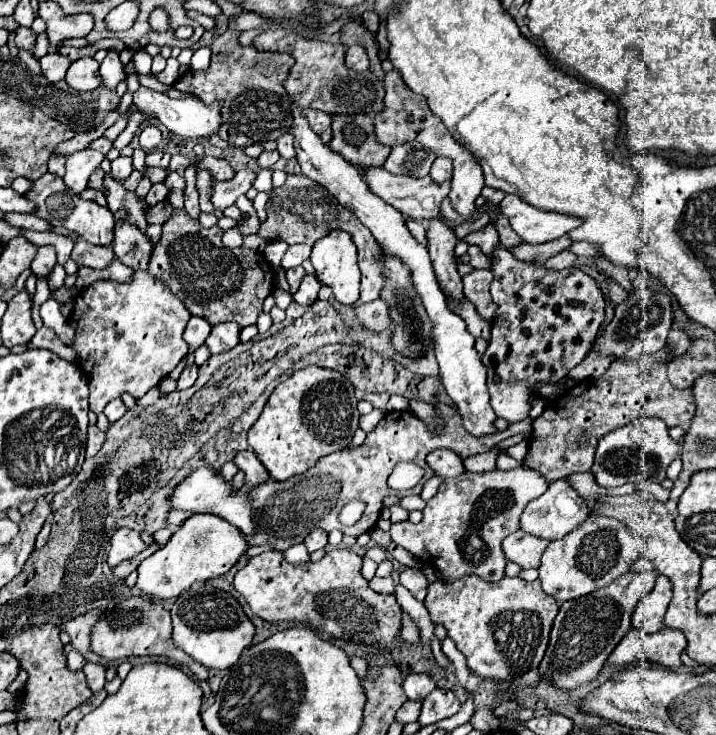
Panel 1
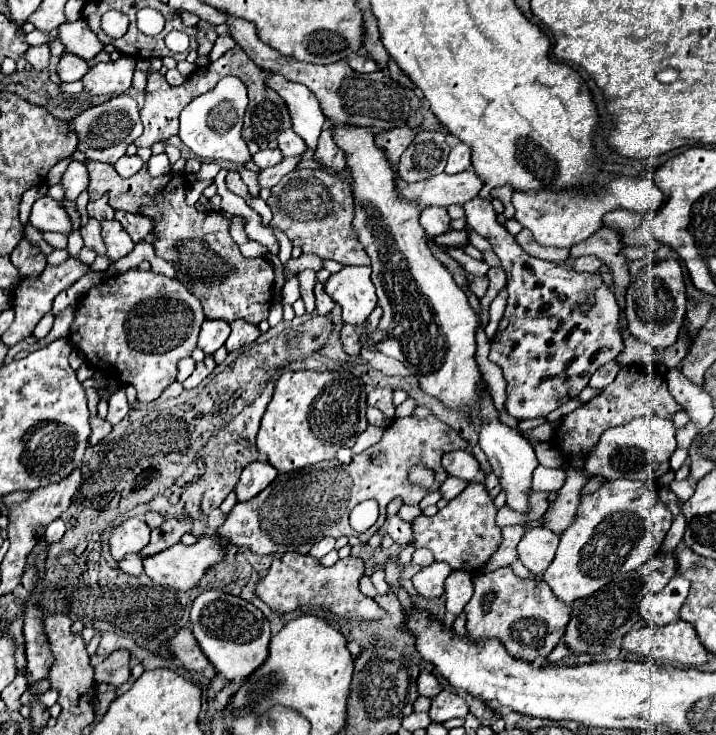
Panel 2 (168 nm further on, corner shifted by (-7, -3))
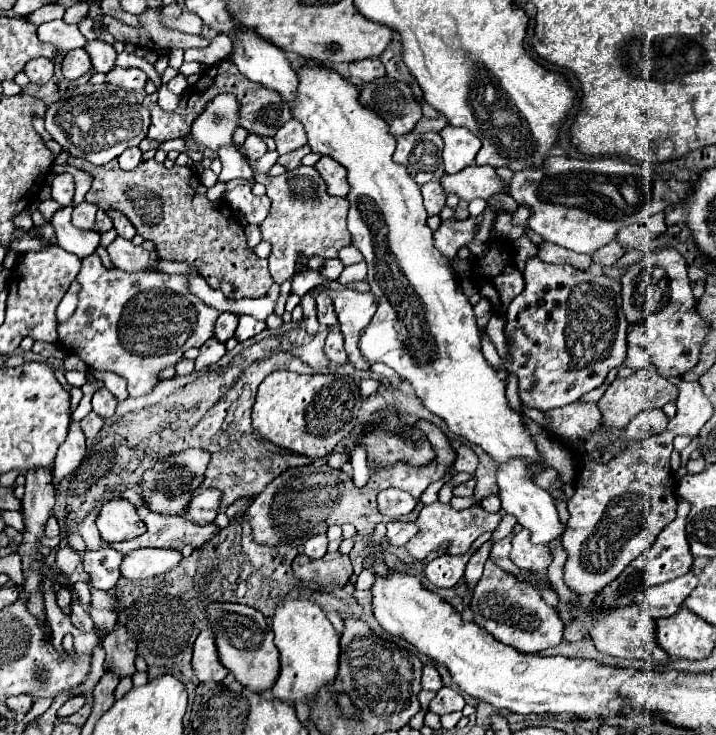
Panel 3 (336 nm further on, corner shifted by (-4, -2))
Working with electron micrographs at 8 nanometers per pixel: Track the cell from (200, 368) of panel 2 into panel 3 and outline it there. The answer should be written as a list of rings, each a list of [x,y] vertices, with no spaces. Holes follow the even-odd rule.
[[[211,338],[203,348],[201,348],[201,352],[199,352],[199,356],[197,356],[197,360],[195,360],[195,368],[197,370],[201,370],[201,368],[205,368],[205,366],[211,366],[211,364],[215,364],[219,358],[223,358],[225,356],[225,344],[223,342],[219,342],[219,340],[215,340],[215,338]]]

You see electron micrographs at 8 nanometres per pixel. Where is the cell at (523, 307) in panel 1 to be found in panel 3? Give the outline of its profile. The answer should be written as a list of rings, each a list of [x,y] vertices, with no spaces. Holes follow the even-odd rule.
[[[529,258],[525,290],[509,304],[505,340],[511,356],[503,360],[509,372],[519,376],[519,398],[525,406],[553,410],[577,402],[585,392],[601,386],[611,368],[621,366],[627,354],[627,320],[621,310],[621,284],[599,274],[581,272],[573,266],[555,266]]]

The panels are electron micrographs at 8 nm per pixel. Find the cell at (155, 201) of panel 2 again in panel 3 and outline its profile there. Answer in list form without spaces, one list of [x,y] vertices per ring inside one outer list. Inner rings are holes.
[[[69,156],[69,164],[95,178],[85,200],[101,206],[101,210],[113,208],[123,212],[139,236],[155,242],[159,258],[177,262],[185,260],[197,266],[211,288],[221,290],[235,300],[261,298],[271,288],[273,278],[267,270],[269,262],[259,258],[247,246],[243,226],[235,220],[227,202],[207,200],[207,188],[201,184],[199,174],[193,168],[175,166],[169,170],[155,160],[143,160],[135,170],[125,172],[119,168],[117,160],[105,166],[95,166],[85,158],[75,156]]]

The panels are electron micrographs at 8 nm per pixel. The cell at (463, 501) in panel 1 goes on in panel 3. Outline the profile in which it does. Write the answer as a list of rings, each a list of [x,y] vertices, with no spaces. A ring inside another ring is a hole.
[[[435,502],[435,504],[429,504],[429,506],[425,506],[425,508],[421,510],[421,514],[419,514],[419,518],[417,518],[417,526],[419,526],[421,530],[419,530],[417,536],[413,536],[413,538],[405,544],[405,548],[407,548],[409,554],[415,556],[417,560],[425,560],[427,554],[433,552],[441,542],[448,541],[450,546],[447,550],[447,554],[461,555],[470,549],[471,544],[473,544],[481,534],[485,534],[485,532],[497,528],[497,524],[499,524],[499,514],[489,514],[489,512],[485,512],[485,510],[479,508],[479,506],[477,506],[477,508],[453,510],[451,504]]]

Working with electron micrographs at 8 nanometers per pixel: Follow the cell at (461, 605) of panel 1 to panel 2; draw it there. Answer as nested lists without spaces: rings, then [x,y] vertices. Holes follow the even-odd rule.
[[[510,567],[480,573],[472,577],[474,595],[464,605],[466,631],[470,641],[498,639],[506,651],[528,663],[548,655],[564,635],[570,619],[570,607],[554,597],[546,581],[526,581],[512,573]]]

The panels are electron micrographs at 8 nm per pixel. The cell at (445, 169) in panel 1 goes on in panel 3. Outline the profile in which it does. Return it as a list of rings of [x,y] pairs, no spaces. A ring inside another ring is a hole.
[[[447,126],[439,134],[445,142],[443,162],[445,162],[447,174],[455,174],[475,162],[477,150],[481,148],[481,140],[473,132],[469,132],[467,128]]]

